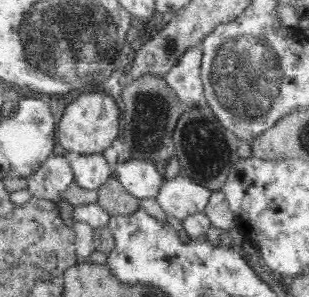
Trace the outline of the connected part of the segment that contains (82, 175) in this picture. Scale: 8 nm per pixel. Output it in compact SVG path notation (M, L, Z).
M103 153L70 155L70 162L74 181L89 190L104 185L113 167Z

